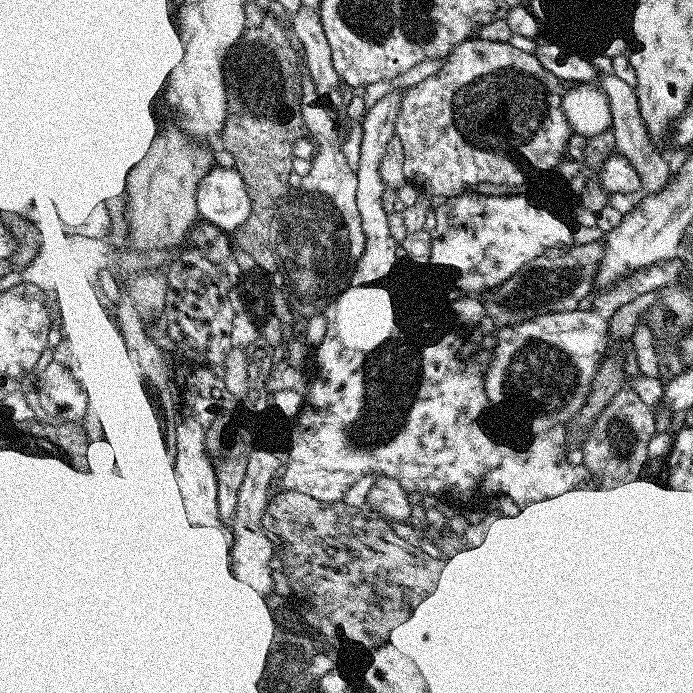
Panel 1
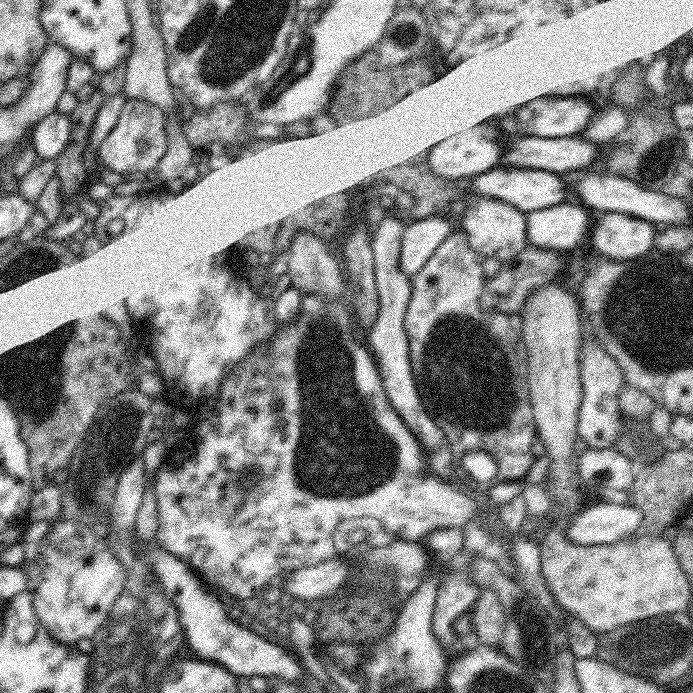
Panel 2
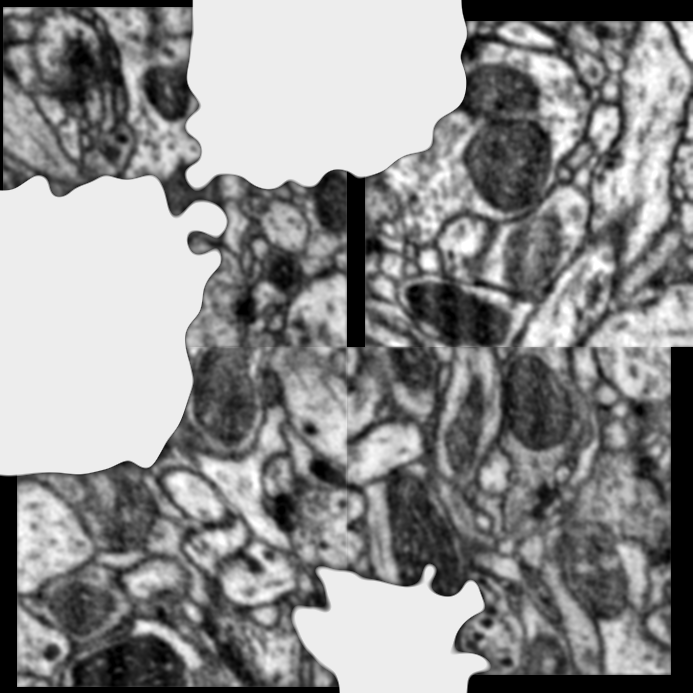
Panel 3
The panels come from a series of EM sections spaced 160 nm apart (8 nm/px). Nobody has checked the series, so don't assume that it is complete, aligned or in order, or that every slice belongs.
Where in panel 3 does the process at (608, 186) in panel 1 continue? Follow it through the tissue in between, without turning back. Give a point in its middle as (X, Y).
(606, 129)

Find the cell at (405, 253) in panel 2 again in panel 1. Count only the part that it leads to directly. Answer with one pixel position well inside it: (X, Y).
(226, 200)

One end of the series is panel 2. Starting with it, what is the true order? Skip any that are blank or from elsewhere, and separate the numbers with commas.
2, 1, 3

